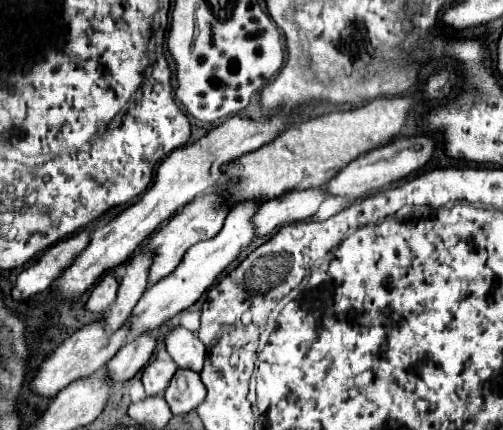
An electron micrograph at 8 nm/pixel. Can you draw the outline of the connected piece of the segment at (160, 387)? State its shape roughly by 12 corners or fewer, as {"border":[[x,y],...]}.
{"border":[[152,360],[142,372],[146,396],[164,394],[178,366]]}

